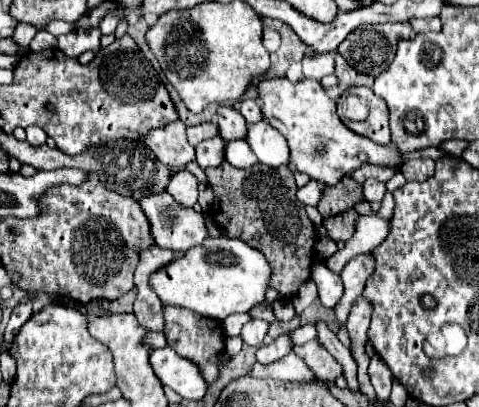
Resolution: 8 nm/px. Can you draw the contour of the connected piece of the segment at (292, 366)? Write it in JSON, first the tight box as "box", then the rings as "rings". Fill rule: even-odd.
{"box":[249,352,317,382],"rings":[[[289,352],[285,358],[277,360],[275,364],[262,365],[255,362],[249,374],[254,378],[277,378],[277,380],[289,380],[289,382],[317,380],[313,370],[307,368],[307,364],[295,352]]]}

